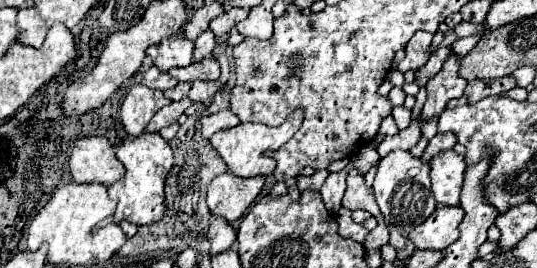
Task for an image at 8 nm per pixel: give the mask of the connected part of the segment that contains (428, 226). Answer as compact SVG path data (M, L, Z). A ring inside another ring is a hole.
M436 207L436 211L410 233L410 241L418 249L444 251L452 241L458 239L462 215L462 207Z

